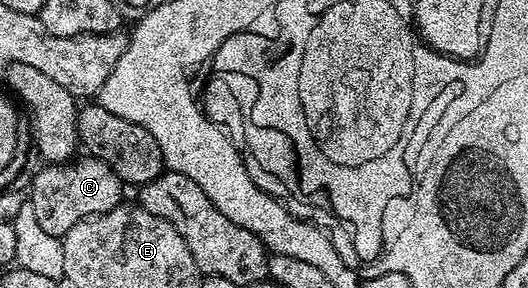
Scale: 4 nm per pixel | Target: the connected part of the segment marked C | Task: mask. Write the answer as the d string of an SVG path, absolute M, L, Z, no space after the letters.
M80 155L67 163L48 163L40 168L44 169L38 170L32 181L30 204L34 219L38 219L38 224L49 235L62 239L74 223L97 217L122 204L123 197L120 196L126 192L126 186L102 159Z

